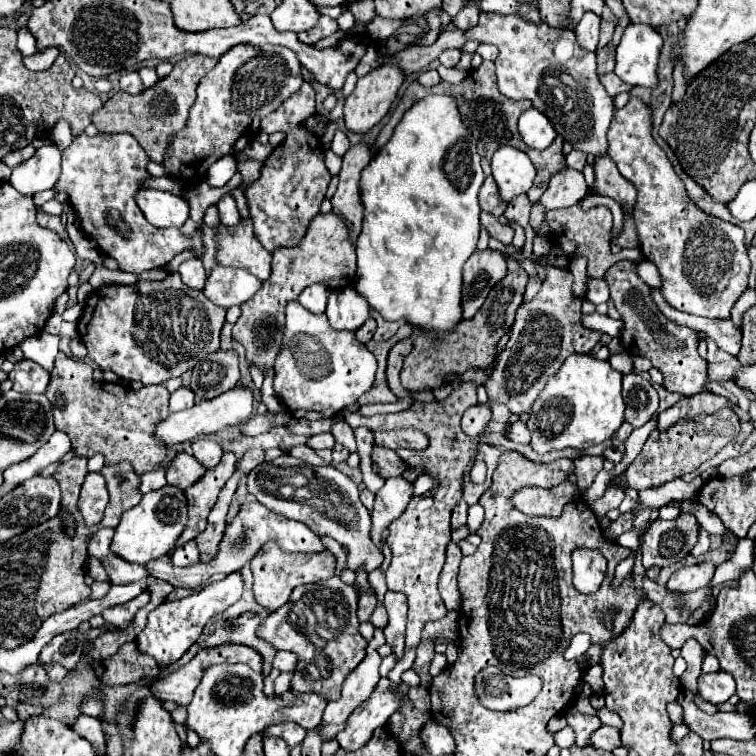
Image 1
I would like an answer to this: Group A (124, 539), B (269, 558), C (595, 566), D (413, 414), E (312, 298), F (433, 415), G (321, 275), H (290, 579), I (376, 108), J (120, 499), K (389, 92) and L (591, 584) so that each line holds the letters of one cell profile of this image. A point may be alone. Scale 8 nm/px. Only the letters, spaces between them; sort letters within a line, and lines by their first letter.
A
B H
C L
D F
E
G
I K
J

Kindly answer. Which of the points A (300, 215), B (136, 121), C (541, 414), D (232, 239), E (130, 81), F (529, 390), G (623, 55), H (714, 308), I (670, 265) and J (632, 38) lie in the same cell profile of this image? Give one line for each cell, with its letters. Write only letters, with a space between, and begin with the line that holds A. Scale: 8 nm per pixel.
A
B
C
D
E
F
G J
H I

